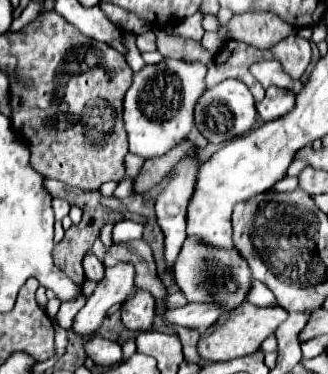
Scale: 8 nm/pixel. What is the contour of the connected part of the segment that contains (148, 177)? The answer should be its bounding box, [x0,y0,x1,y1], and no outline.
[133,140,195,194]

